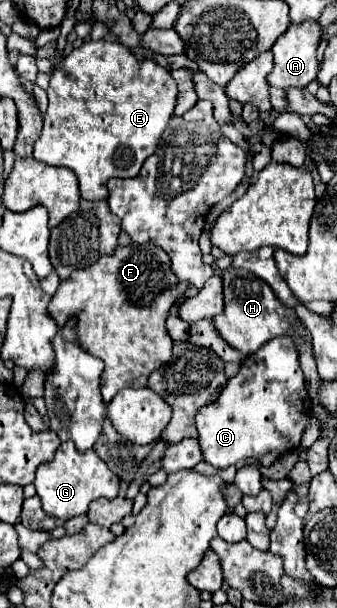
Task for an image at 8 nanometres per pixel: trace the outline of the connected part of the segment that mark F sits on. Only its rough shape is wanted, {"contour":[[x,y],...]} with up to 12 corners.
{"contour":[[117,247],[61,281],[47,313],[75,319],[105,363],[103,401],[171,359],[185,293],[167,253]]}

